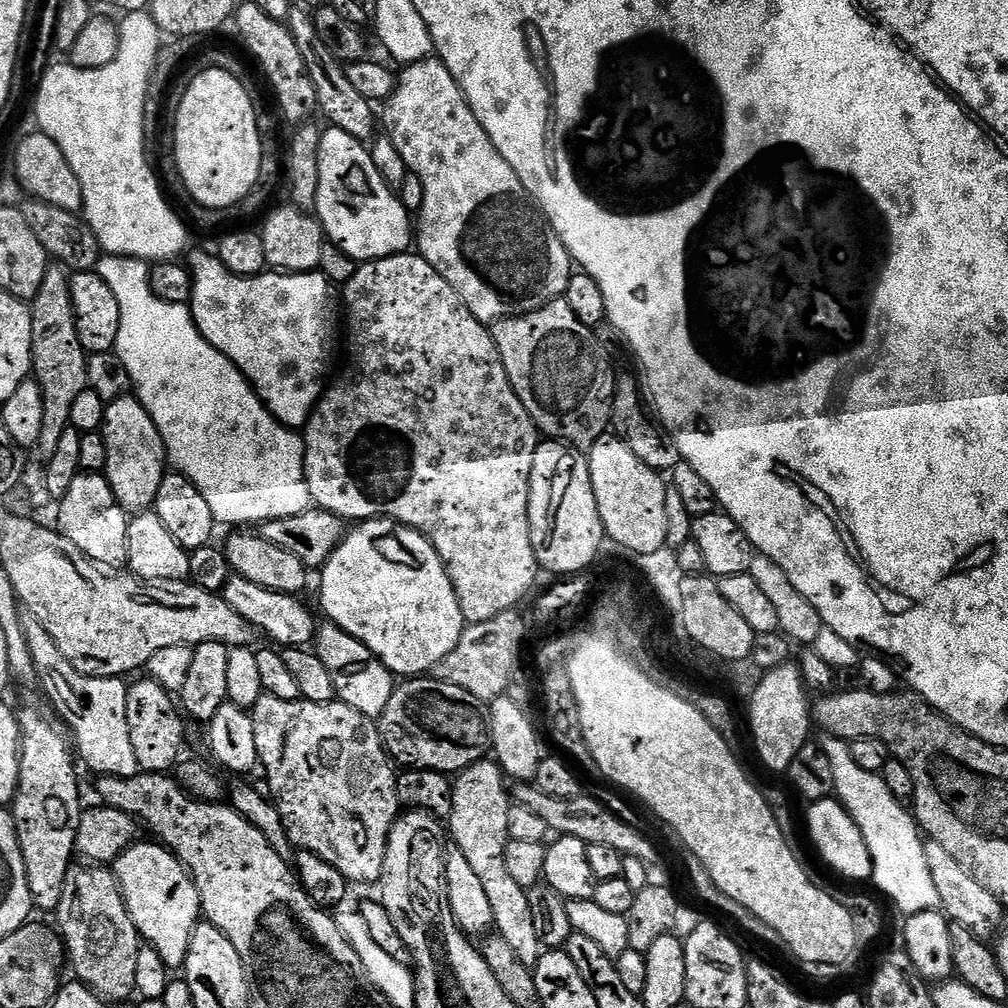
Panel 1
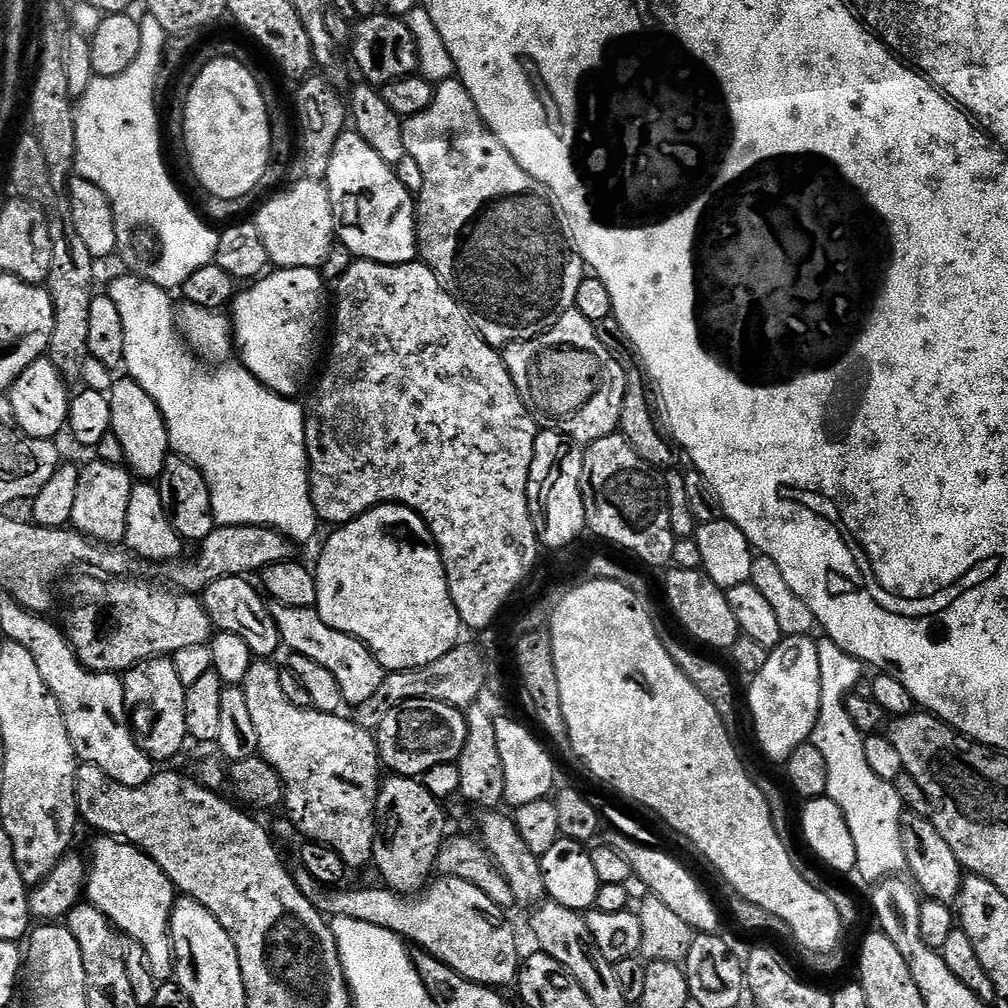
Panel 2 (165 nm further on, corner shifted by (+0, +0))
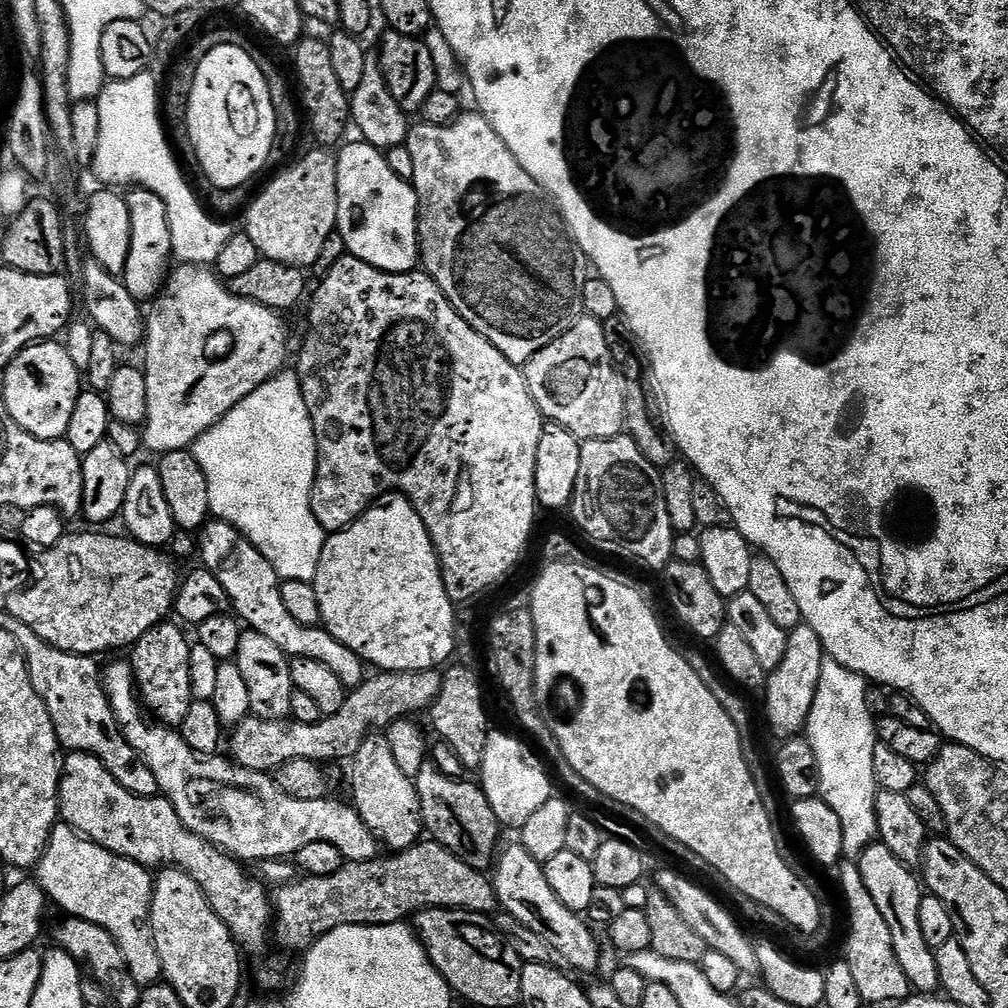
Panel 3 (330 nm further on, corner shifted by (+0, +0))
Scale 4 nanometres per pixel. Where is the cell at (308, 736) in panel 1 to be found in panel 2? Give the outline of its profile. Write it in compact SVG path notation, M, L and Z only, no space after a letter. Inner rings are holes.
M260 658L250 666L242 685L258 734L259 755L282 778L283 807L304 838L338 850L349 870L369 867L376 837L376 794L382 783L376 737L344 714L294 706L282 694L280 674L279 667Z

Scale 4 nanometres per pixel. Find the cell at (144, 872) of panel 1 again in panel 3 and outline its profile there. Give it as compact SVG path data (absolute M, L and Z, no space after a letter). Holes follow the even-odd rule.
M57 822L34 876L55 907L57 904L62 911L69 912L69 917L84 921L116 943L130 974L134 974L134 982L141 986L161 983L160 959L152 937L154 876L149 869L98 846L69 824Z

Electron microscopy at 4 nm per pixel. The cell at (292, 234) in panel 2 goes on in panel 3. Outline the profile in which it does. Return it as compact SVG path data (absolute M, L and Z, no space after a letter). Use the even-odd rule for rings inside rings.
M328 150L316 151L320 152L308 152L293 168L285 167L276 174L281 176L274 177L261 192L259 189L258 195L246 209L243 231L254 241L254 246L258 246L265 260L311 269L322 254L326 238L337 231L336 156Z

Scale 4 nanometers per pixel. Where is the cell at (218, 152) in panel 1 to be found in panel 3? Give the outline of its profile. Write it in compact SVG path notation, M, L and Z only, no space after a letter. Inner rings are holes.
M216 44L214 50L210 50L210 54L206 54L206 58L202 58L202 62L198 66L198 70L194 74L194 82L192 89L188 91L186 97L186 120L188 116L188 140L192 143L192 152L196 155L196 160L200 163L200 168L204 171L204 180L207 183L213 184L216 188L230 189L237 188L243 184L252 184L255 181L255 176L260 171L265 171L268 168L268 155L272 149L272 143L276 137L276 115L274 114L274 106L270 98L270 90L266 78L262 74L262 70L258 66L255 55L250 51L247 52L247 47L239 44Z

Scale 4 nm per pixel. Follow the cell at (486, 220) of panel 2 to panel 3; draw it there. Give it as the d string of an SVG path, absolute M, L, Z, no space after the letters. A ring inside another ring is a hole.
M465 111L449 124L442 126L417 122L409 127L406 147L410 150L410 158L414 158L414 178L410 183L416 190L416 201L420 204L418 252L422 257L423 271L427 272L428 277L440 287L442 294L452 303L454 310L458 310L462 319L470 326L474 326L474 330L478 330L478 334L482 334L482 338L493 344L510 363L523 366L533 354L550 346L550 342L557 340L580 319L584 312L582 286L590 278L590 261L578 251L548 193L538 186L538 182L534 182L534 178L530 178L530 174L526 174L526 170L522 170L518 158L510 154L506 142L498 138L494 126L490 126L490 122L486 122L486 118L481 116L479 111L471 111Z

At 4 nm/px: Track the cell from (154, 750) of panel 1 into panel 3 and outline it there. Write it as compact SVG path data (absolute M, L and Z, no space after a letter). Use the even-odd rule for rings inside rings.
M172 623L154 626L146 634L142 634L142 638L130 649L132 673L136 675L136 686L143 707L151 715L153 712L157 716L153 717L164 726L179 726L182 718L186 718L186 710L190 710L193 701L190 686L192 644L184 637L185 629L179 623Z

